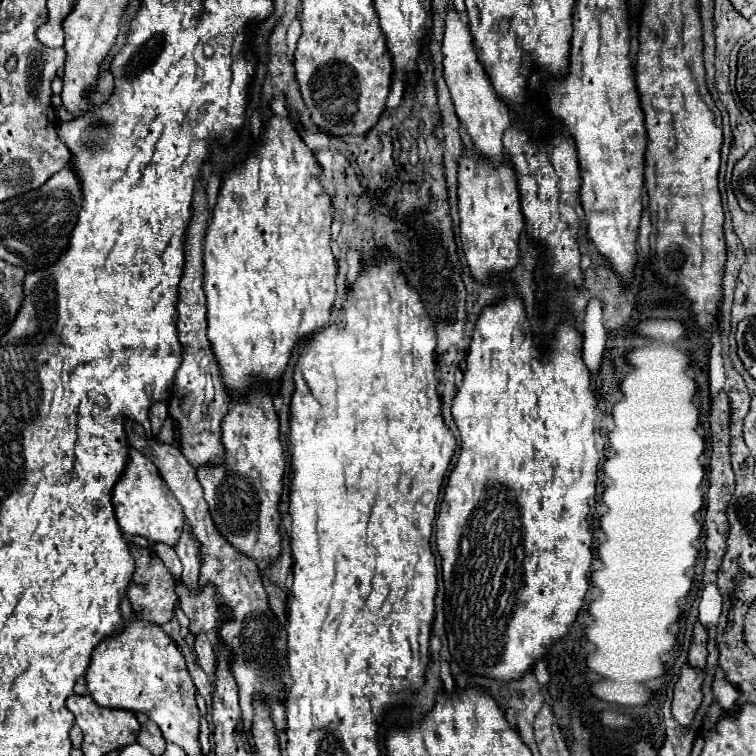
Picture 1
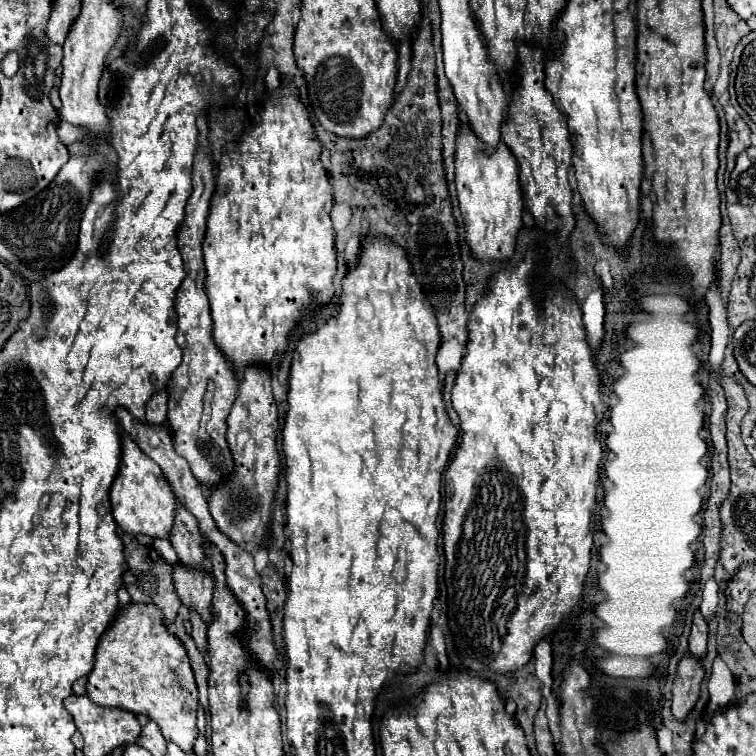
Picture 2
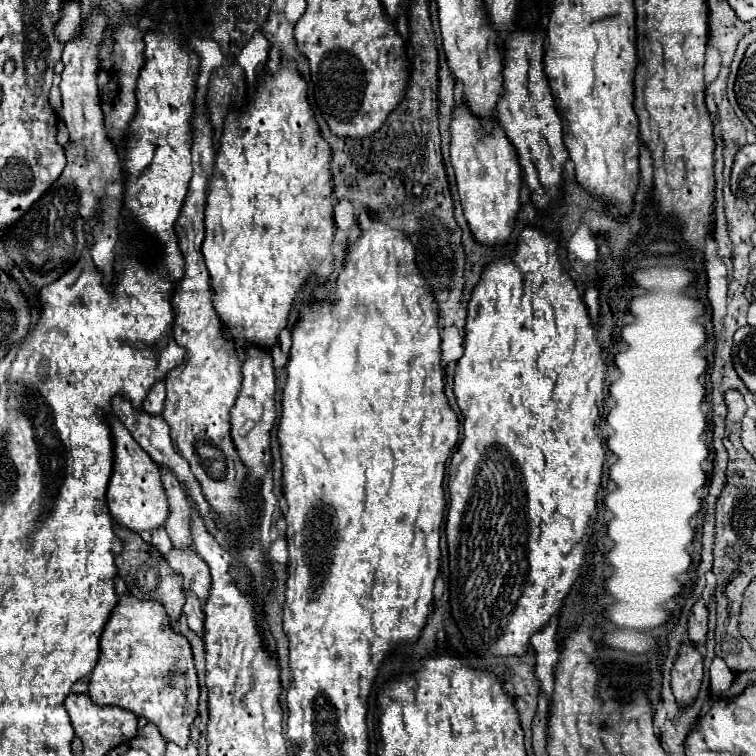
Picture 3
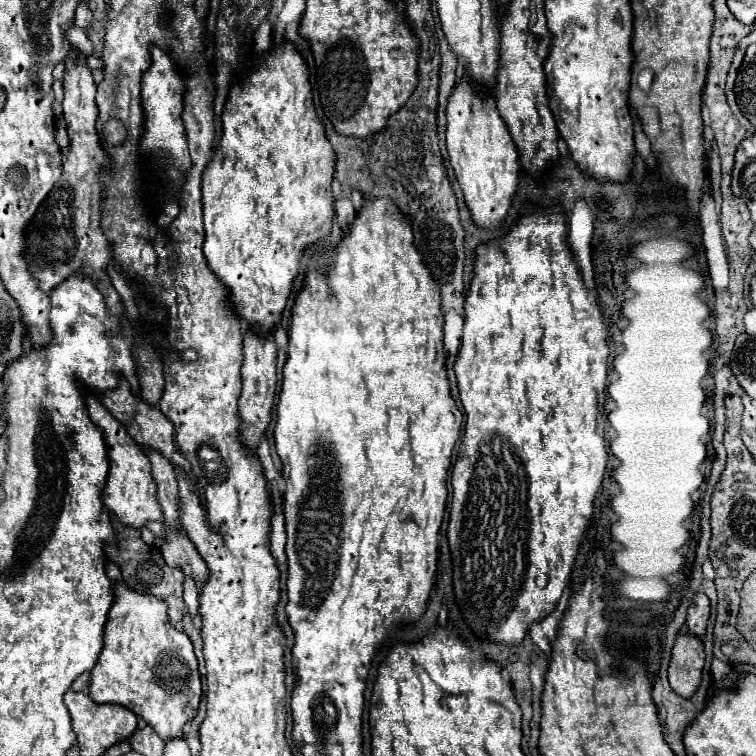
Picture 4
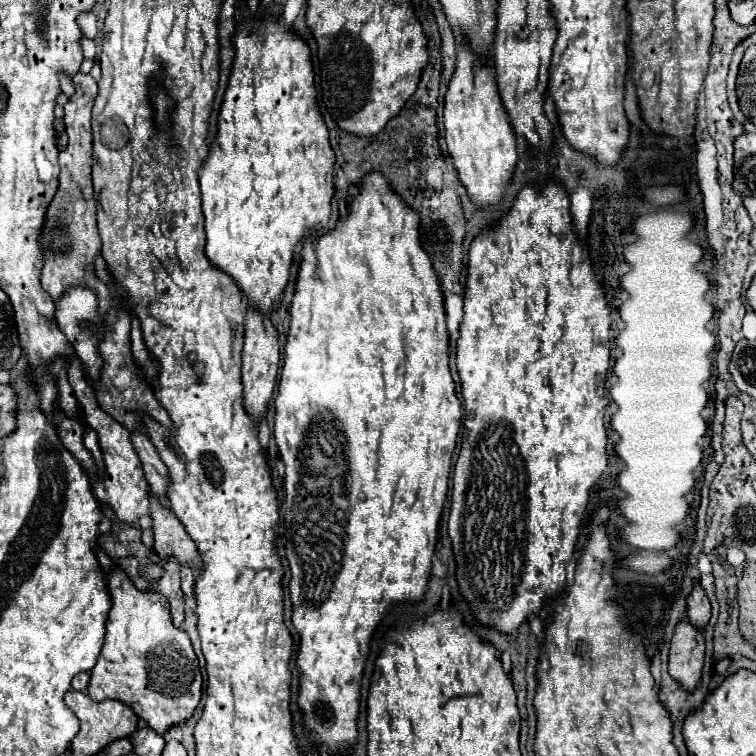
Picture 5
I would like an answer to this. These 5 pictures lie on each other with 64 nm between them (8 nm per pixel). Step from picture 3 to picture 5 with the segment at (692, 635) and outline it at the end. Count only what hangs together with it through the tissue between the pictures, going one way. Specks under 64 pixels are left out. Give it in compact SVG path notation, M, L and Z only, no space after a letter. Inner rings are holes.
M696 584L688 596L688 620L700 630L704 630L710 620L710 602L700 584Z

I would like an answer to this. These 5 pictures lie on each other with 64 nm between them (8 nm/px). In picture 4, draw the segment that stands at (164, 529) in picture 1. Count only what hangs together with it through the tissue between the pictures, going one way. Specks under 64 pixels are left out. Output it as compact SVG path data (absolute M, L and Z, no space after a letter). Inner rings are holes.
M88 394L88 414L98 424L106 436L108 444L108 458L110 458L110 472L108 484L102 492L102 502L118 516L118 520L132 528L144 528L152 520L162 520L164 512L156 496L156 482L152 480L150 460L146 452L128 436L124 424L120 424L100 402L96 396Z

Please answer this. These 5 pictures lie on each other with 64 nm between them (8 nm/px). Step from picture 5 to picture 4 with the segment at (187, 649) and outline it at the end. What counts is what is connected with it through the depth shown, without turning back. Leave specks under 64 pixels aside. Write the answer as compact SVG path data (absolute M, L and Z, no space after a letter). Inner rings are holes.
M118 582L114 586L116 598L108 614L104 628L104 648L90 672L90 698L98 704L120 704L132 710L136 716L144 718L164 740L184 738L184 726L196 716L200 702L200 674L198 662L192 650L192 642L184 632L178 632L166 614L166 604L154 596L140 596L132 592L126 584Z

